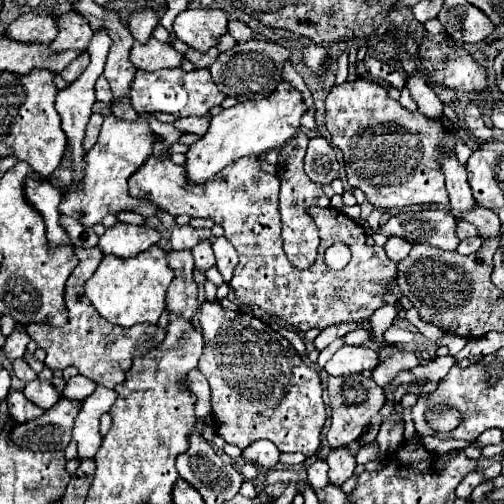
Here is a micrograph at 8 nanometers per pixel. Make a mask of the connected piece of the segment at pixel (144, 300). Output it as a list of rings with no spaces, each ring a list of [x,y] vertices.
[[[151,246],[133,258],[105,256],[95,274],[85,282],[85,294],[105,320],[131,328],[135,324],[155,324],[159,320],[171,280],[173,272],[167,268],[167,252],[161,246]]]

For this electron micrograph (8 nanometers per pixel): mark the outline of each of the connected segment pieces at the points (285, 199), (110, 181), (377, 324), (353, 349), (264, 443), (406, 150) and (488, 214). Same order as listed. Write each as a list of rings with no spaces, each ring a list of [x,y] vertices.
[[[298,133],[279,150],[277,160],[277,176],[281,178],[281,220],[283,220],[283,240],[285,240],[285,254],[297,268],[307,268],[315,262],[317,246],[319,246],[319,230],[315,222],[307,216],[309,206],[329,206],[329,198],[323,192],[323,186],[309,180],[303,170],[303,156],[305,156],[309,138],[304,133]]]
[[[113,114],[107,116],[101,126],[97,144],[85,156],[87,158],[85,178],[77,188],[75,186],[67,188],[67,192],[59,204],[59,212],[65,216],[71,216],[71,218],[77,218],[85,226],[95,226],[107,214],[117,214],[121,210],[133,210],[133,212],[145,216],[151,202],[131,198],[129,190],[127,190],[127,180],[153,156],[155,142],[157,142],[157,134],[153,134],[145,116],[139,116],[133,122],[119,120]]]
[[[381,306],[379,310],[375,310],[375,312],[371,314],[369,320],[371,320],[371,326],[373,326],[373,330],[375,330],[375,342],[377,342],[377,344],[383,342],[383,332],[393,324],[395,316],[397,316],[395,306]]]
[[[343,346],[337,354],[325,364],[327,374],[345,376],[359,374],[363,370],[373,370],[379,364],[379,354],[367,346]]]
[[[257,440],[243,450],[243,458],[263,468],[273,468],[279,462],[279,450],[269,440]]]
[[[353,80],[343,82],[331,88],[327,96],[327,130],[331,134],[331,144],[343,150],[347,182],[351,188],[365,192],[367,200],[379,208],[403,208],[411,204],[437,204],[447,206],[447,190],[443,172],[439,168],[439,146],[455,148],[453,132],[445,130],[443,124],[427,120],[417,112],[405,110],[397,100],[391,100],[389,94],[371,80]]]
[[[475,204],[471,210],[463,212],[463,216],[459,216],[459,218],[475,224],[483,238],[491,238],[491,236],[499,236],[501,234],[499,216],[495,216],[495,212],[491,212],[489,208],[481,208],[479,204]]]

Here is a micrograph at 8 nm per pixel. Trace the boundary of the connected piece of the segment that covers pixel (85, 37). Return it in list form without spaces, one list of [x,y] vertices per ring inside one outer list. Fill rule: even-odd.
[[[69,10],[67,14],[59,16],[59,36],[51,42],[51,46],[55,50],[73,48],[83,52],[89,46],[91,36],[93,36],[93,30],[87,24],[87,20],[83,20],[83,16],[79,16],[77,12]]]

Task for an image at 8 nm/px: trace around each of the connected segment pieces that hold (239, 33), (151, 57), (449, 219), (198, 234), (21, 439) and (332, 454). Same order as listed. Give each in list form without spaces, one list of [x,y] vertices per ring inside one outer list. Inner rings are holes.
[[[229,20],[229,34],[237,42],[243,42],[243,40],[251,40],[253,38],[253,30],[247,24],[243,24],[241,20]]]
[[[151,38],[147,44],[133,44],[131,62],[145,72],[155,72],[161,68],[181,68],[183,54],[179,54],[171,44],[161,44]]]
[[[423,210],[413,214],[413,218],[407,220],[407,216],[393,216],[389,222],[379,228],[387,236],[399,236],[409,240],[411,244],[425,242],[443,250],[457,250],[459,238],[455,234],[457,218],[451,212],[445,210]]]
[[[175,224],[171,230],[171,244],[173,250],[191,250],[201,240],[207,240],[211,236],[211,228],[193,228],[191,224],[179,226]]]
[[[59,398],[59,402],[39,416],[39,420],[17,424],[11,430],[11,442],[29,450],[65,450],[79,408],[79,400]]]
[[[345,446],[329,450],[327,464],[329,465],[329,484],[339,487],[345,480],[349,480],[353,476],[353,470],[357,466],[355,456]]]

